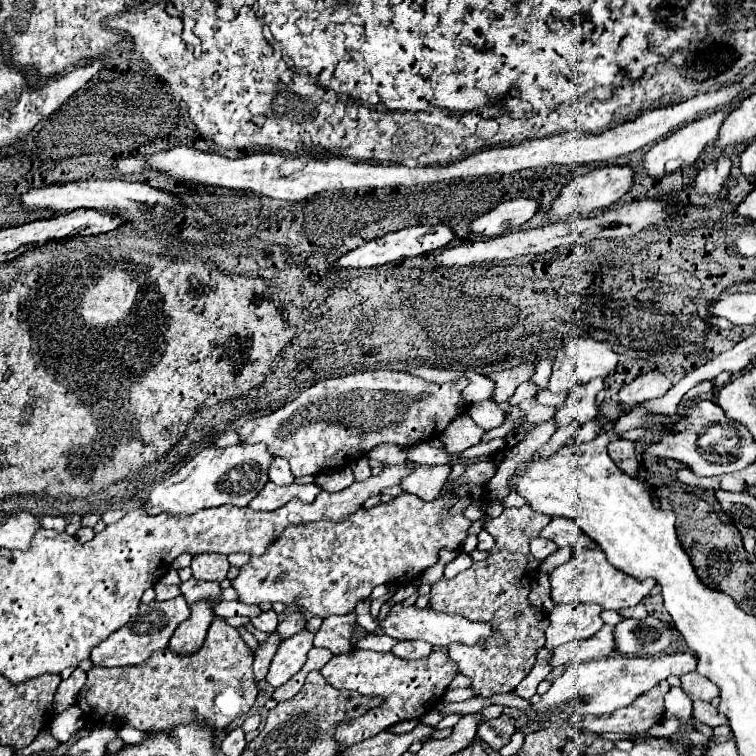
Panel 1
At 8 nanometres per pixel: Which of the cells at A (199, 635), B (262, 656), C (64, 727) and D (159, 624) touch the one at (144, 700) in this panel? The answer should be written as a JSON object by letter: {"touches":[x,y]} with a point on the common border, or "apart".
{"A":{"touches":[201,645]},"B":{"touches":[252,668]},"C":{"touches":[82,712]},"D":{"touches":[132,664]}}

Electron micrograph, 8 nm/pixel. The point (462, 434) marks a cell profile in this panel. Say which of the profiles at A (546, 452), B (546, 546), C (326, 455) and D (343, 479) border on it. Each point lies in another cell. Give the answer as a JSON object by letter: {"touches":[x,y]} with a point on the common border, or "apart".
{"A":"apart","B":"apart","C":{"touches":[451,421]},"D":"apart"}

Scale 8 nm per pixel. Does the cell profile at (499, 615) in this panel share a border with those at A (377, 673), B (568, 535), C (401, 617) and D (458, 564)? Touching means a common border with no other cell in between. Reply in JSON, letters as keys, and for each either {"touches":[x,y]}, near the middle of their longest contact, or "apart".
{"A":{"touches":[452,661]},"B":{"touches":[544,526]},"C":{"touches":[466,618]},"D":{"touches":[459,573]}}

